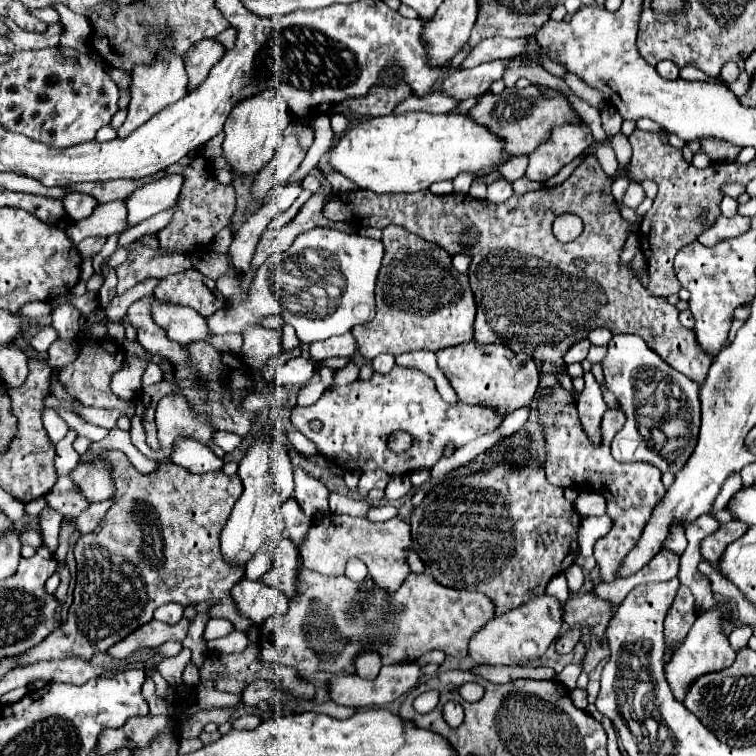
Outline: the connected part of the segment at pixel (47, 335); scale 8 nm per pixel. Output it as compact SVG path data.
M43 325L43 327L35 333L35 337L31 339L31 347L33 347L39 355L45 355L47 349L49 349L49 345L51 345L55 339L57 339L55 327L53 327L53 325Z

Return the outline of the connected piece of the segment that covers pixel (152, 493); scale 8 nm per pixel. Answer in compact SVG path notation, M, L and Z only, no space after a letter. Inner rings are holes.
M103 453L103 459L113 465L115 477L115 505L109 509L103 525L89 535L81 535L73 553L77 559L77 585L75 585L75 599L69 607L67 621L51 633L45 641L35 645L31 651L19 655L19 665L25 667L29 663L37 663L41 659L63 659L63 657L87 657L91 659L95 653L105 653L111 645L139 629L141 625L153 619L153 611L165 603L211 603L209 617L225 617L229 619L237 631L247 631L253 623L239 613L231 589L237 581L245 577L245 567L237 563L227 563L223 559L219 547L219 535L225 527L227 517L231 515L233 505L243 493L243 485L237 475L225 475L221 471L193 475L171 461L159 463L157 471L153 473L139 473L131 461L119 453Z

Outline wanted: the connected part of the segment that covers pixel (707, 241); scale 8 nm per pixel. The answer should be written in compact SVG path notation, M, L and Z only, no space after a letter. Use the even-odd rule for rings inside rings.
M717 217L717 221L707 227L699 237L697 241L703 243L703 245L715 245L717 241L725 239L725 237L737 237L737 235L743 235L747 229L749 229L749 223L751 219L749 217Z

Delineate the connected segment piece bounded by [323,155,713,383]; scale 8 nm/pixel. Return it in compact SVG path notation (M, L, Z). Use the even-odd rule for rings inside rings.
M591 155L555 189L543 185L539 191L523 195L513 193L505 203L473 199L471 195L463 193L435 195L431 191L419 191L419 193L389 193L379 197L377 193L355 189L349 193L331 193L323 205L323 215L329 221L347 221L355 227L385 229L387 225L393 223L421 237L423 241L439 245L451 257L459 253L471 255L471 265L467 275L477 305L477 317L473 325L473 339L477 343L503 343L515 353L527 353L533 359L549 361L555 367L563 367L565 365L563 353L567 353L571 345L585 339L589 331L593 331L595 327L605 327L613 335L615 333L639 335L647 343L647 347L653 349L665 363L669 363L673 369L681 371L683 375L691 377L693 381L703 383L711 367L713 355L703 351L697 343L695 333L679 323L677 319L679 311L673 305L669 305L667 299L655 297L653 293L643 289L643 285L639 283L639 279L635 279L631 269L621 267L621 249L627 237L633 233L633 225L621 217L617 203L611 195L611 183L619 177L623 175L617 173L617 177L607 177L595 155ZM567 211L579 215L585 221L585 229L575 241L559 243L551 233L551 225L555 217ZM575 259L587 261L587 267L577 269L573 265Z

